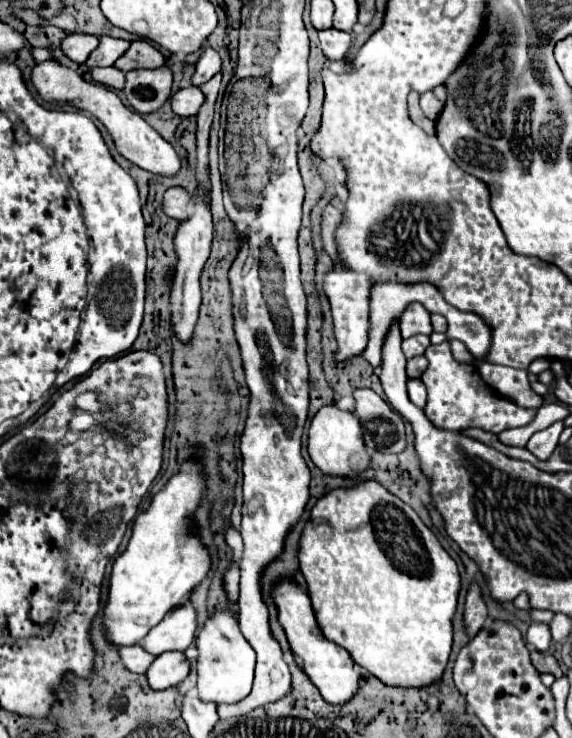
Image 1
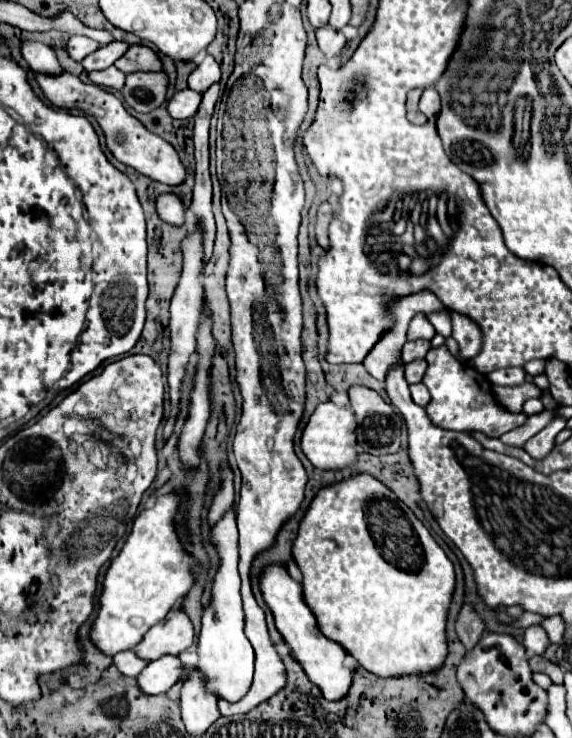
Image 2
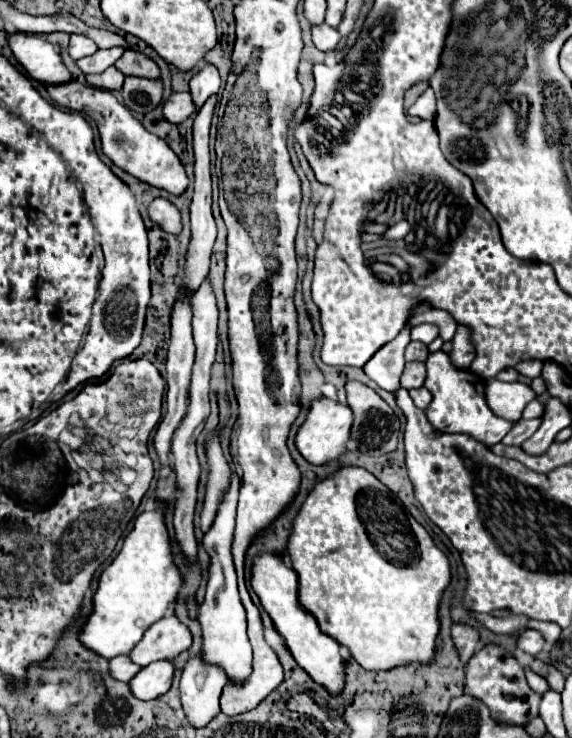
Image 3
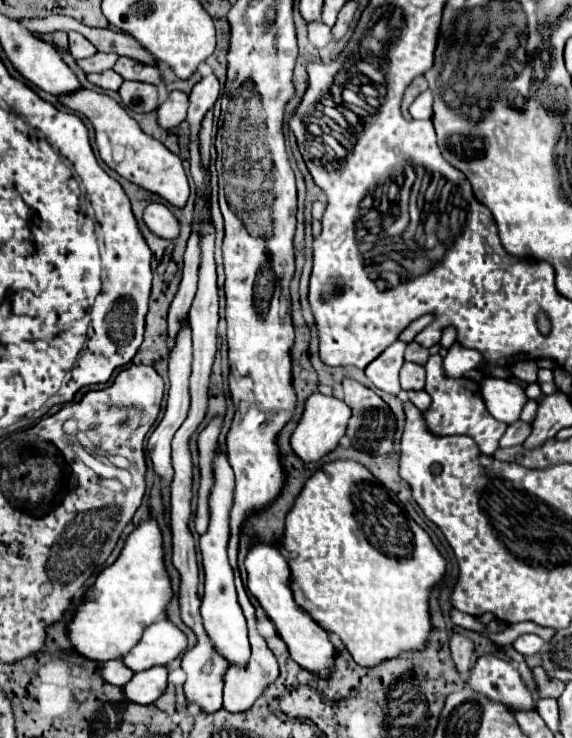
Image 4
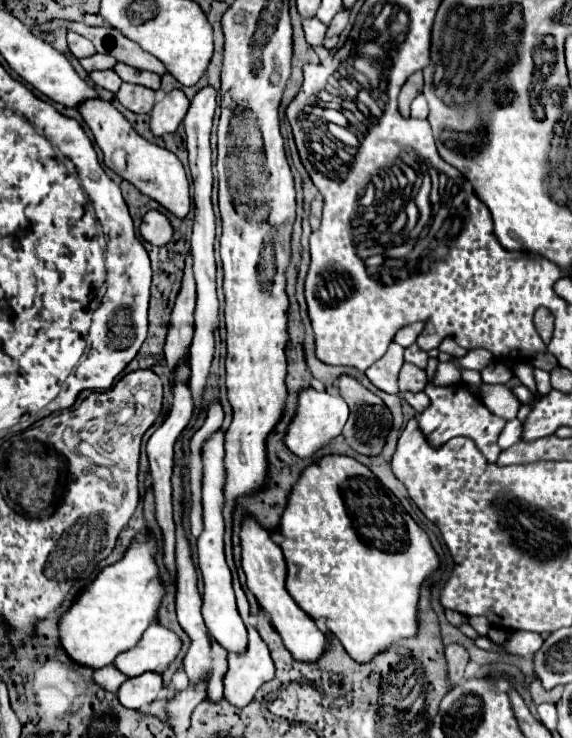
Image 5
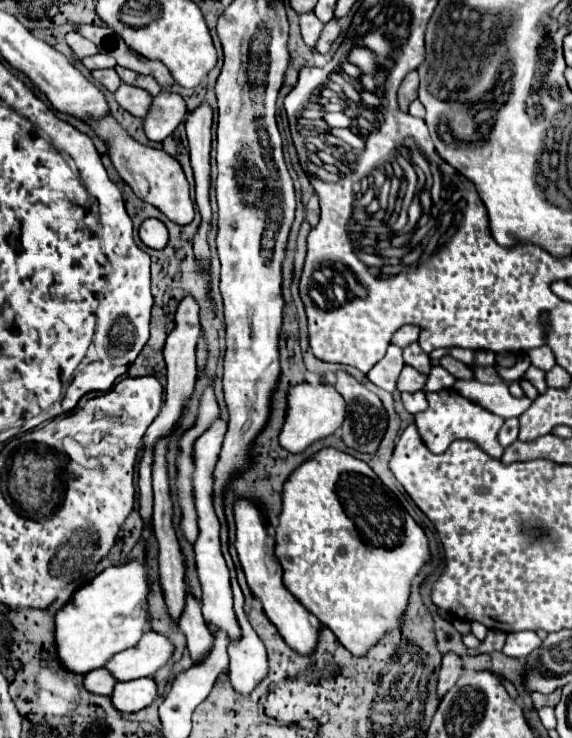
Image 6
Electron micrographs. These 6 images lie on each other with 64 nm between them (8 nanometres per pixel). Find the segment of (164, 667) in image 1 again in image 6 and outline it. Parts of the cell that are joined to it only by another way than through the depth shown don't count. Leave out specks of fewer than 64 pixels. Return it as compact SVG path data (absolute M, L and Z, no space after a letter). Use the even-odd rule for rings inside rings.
M140 678L130 682L118 682L112 692L112 704L124 714L138 712L152 704L158 696L158 684L154 678Z

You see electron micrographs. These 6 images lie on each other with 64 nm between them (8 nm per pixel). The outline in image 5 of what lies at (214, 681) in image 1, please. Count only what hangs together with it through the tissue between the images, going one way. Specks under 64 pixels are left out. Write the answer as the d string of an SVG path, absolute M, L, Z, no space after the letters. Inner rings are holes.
M218 430L204 444L204 484L202 484L202 504L204 504L204 532L198 538L198 564L204 580L204 604L202 616L210 636L232 654L244 654L248 646L248 632L236 608L236 596L232 588L232 572L224 558L224 434Z

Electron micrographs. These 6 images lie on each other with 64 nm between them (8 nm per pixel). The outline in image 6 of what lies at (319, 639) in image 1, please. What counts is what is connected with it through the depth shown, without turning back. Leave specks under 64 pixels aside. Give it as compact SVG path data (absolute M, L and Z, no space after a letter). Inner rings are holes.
M240 500L234 504L234 516L236 516L236 550L252 594L262 602L266 616L278 628L284 642L298 654L310 654L312 650L316 650L320 632L310 624L308 610L282 584L282 566L274 554L274 538L268 534L260 510L254 504Z

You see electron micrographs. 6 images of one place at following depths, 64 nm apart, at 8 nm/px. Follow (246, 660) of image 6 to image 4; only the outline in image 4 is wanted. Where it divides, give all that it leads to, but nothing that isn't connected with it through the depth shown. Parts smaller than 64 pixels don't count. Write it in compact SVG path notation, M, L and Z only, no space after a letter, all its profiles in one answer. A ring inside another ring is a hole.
M236 576L236 592L238 592L238 602L244 610L244 616L248 620L248 634L250 634L250 644L252 644L252 656L250 656L250 662L246 668L234 668L230 666L226 676L224 676L224 710L228 712L246 712L254 706L254 702L262 696L262 692L274 684L280 676L280 668L278 668L278 662L276 662L276 656L272 654L272 650L268 648L268 644L264 642L264 638L258 634L256 630L256 610L244 590L244 584L240 580L240 576Z

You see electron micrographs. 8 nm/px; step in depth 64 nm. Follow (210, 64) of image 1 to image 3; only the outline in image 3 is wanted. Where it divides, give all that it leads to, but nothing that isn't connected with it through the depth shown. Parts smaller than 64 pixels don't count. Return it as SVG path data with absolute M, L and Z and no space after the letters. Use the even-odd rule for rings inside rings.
M206 62L206 66L190 80L190 94L192 94L192 100L196 102L196 110L206 102L210 94L218 90L220 90L220 74L214 64Z

